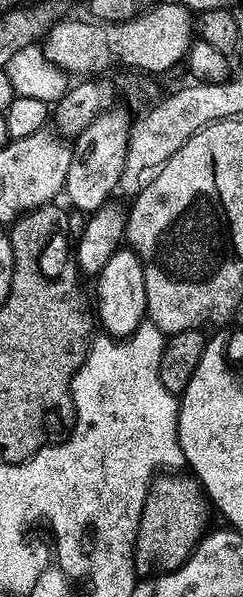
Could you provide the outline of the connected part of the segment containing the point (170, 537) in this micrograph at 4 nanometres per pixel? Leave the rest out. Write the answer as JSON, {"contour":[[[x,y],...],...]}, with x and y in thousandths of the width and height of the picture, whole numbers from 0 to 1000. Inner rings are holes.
{"contour":[[[667,792],[617,804],[551,915],[551,941],[580,955],[588,950],[617,956],[601,960],[679,960],[745,950],[782,933],[765,920],[802,918],[790,906],[827,910],[868,881],[872,844],[831,811],[794,794],[733,794],[749,792]]]}

